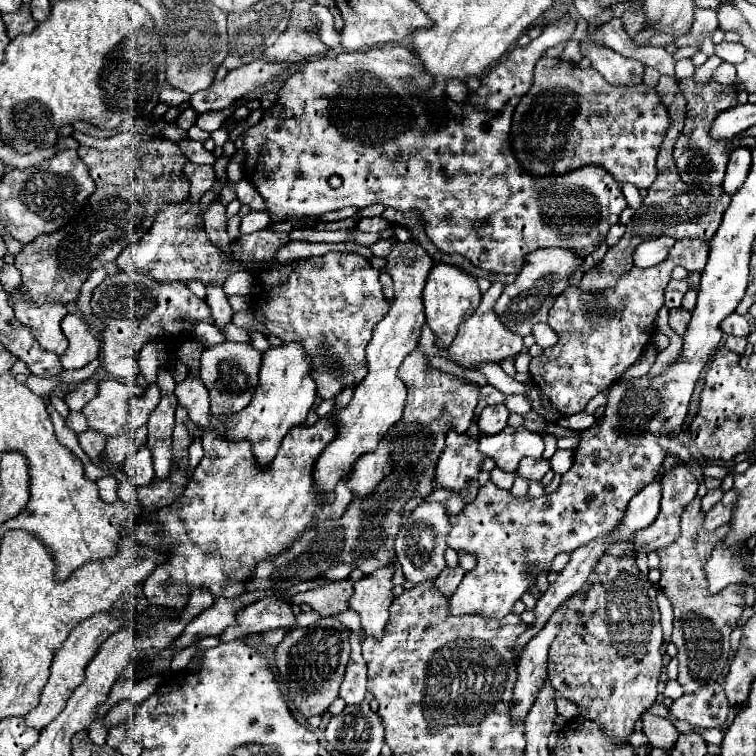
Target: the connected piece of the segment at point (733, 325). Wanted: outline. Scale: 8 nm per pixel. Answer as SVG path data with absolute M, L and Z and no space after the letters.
M733 313L729 317L725 317L721 321L721 331L727 333L727 335L737 335L737 337L747 337L749 335L749 321L747 317L739 315L739 313Z

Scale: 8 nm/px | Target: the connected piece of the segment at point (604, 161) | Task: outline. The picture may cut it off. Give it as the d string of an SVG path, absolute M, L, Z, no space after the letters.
M541 57L535 65L533 87L513 113L511 141L519 163L533 177L545 177L551 173L563 175L585 165L601 165L619 183L647 189L657 177L655 159L667 127L669 113L665 111L665 105L659 103L657 95L643 95L643 99L633 97L631 103L613 103L613 85L609 85L595 69L581 69L571 61Z

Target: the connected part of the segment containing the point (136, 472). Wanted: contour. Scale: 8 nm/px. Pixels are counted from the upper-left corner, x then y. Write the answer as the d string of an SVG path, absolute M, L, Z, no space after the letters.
M139 447L137 453L129 457L129 461L125 463L125 475L135 487L145 487L153 483L155 473L151 465L151 451L147 447Z

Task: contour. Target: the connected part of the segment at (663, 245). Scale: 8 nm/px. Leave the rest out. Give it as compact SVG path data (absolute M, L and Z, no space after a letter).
M659 237L657 241L645 241L637 247L633 259L637 267L651 267L661 263L661 259L665 259L665 255L669 253L669 249L673 247L675 239L673 237Z

